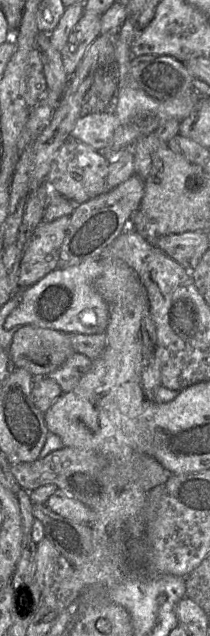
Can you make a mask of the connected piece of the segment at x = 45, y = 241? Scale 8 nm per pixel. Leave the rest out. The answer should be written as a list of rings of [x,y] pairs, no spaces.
[[[62,216],[38,225],[24,250],[18,280],[20,290],[32,286],[57,268],[69,221],[70,216]]]

